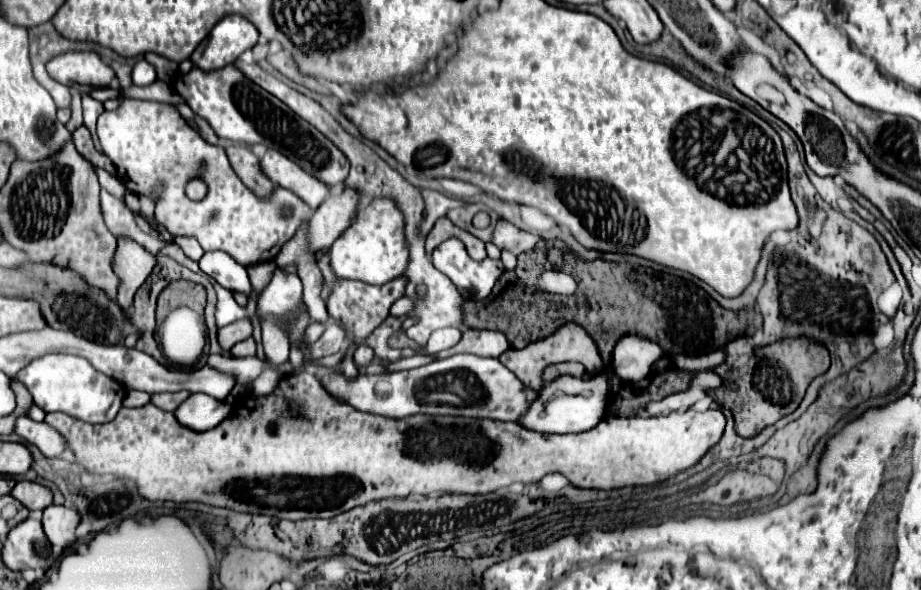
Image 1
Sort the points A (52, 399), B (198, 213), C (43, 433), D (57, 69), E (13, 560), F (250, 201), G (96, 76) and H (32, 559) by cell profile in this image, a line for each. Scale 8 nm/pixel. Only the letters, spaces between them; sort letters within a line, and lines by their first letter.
A
B F
C
D G
E H

